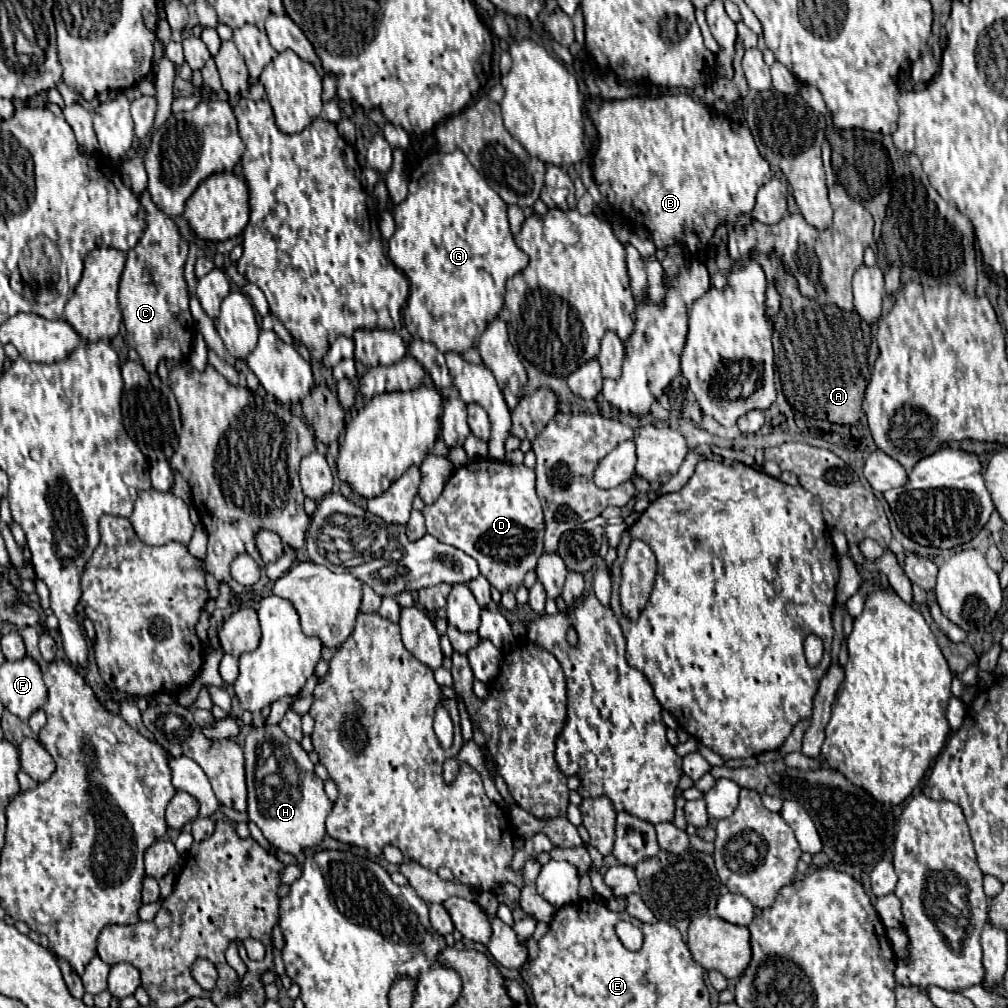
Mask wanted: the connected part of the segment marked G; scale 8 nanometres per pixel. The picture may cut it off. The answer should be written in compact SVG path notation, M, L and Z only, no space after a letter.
M463 152L427 156L411 174L407 198L393 206L395 234L389 240L389 260L407 276L409 298L403 310L405 328L413 338L433 342L439 352L465 354L475 346L483 328L499 316L503 308L505 282L509 276L521 272L527 266L527 254L523 254L509 230L507 204L499 194L475 172Z

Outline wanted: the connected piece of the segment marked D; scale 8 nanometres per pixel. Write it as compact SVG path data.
M481 458L455 468L443 488L443 494L435 504L423 508L423 516L427 522L427 532L431 532L439 542L451 544L469 554L477 562L479 572L499 592L517 592L517 588L523 584L525 574L529 570L535 570L537 560L543 554L543 512L535 494L535 472L525 464Z

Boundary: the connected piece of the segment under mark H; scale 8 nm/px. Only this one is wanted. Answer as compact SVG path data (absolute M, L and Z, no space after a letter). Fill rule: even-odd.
M255 726L245 740L247 774L247 816L259 826L263 836L279 850L299 856L303 850L319 846L325 836L325 818L333 804L323 790L323 780L313 772L313 762L299 742L287 738L279 726Z

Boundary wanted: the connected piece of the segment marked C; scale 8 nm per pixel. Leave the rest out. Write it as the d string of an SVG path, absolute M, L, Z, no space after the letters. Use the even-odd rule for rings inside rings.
M143 192L139 196L145 212L145 230L137 246L127 252L125 270L119 282L119 306L123 312L126 330L124 340L135 348L143 368L155 372L159 360L185 360L191 354L193 342L193 318L189 312L189 294L183 278L189 246L181 240L175 222L165 216Z

